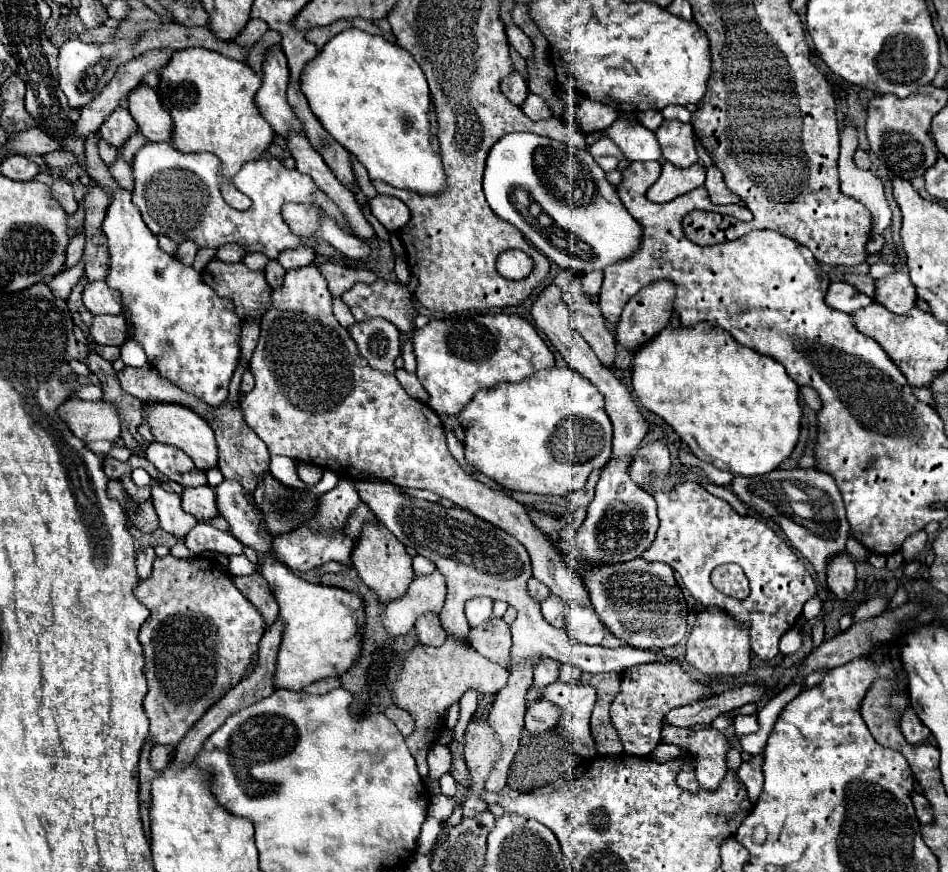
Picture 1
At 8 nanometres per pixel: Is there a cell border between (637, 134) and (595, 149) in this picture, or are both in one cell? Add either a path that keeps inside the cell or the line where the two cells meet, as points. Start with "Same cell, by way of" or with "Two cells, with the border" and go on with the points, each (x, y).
Two cells, with the border (588, 148), (598, 140), (607, 137), (607, 139), (612, 140), (620, 148), (627, 160)

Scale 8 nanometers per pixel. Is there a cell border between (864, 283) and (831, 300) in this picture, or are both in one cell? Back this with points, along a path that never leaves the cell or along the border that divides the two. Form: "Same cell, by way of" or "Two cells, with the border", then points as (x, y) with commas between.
Two cells, with the border (840, 280), (844, 281), (845, 283), (851, 284), (854, 288), (857, 288), (860, 292), (863, 292), (866, 296), (873, 298)

